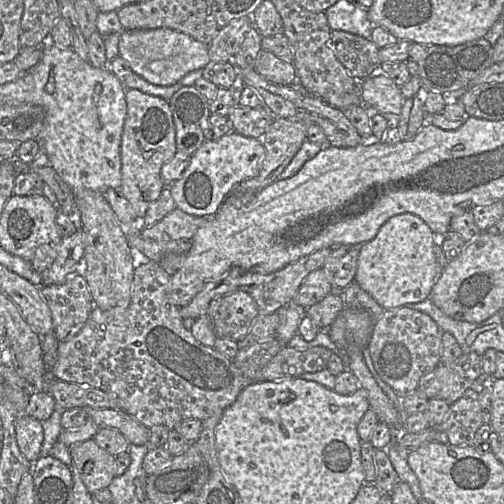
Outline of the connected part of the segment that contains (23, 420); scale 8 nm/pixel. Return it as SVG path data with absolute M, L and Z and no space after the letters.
M25 414L18 415L15 435L21 453L29 462L35 463L40 458L44 440L42 422Z

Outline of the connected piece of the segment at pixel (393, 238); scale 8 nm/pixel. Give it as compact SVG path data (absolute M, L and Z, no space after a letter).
M402 213L392 216L372 240L361 245L354 282L385 310L423 302L429 299L438 279L437 241L438 236L417 215Z

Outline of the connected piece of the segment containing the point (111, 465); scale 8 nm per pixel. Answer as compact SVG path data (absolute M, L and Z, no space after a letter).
M94 439L70 448L74 465L90 494L108 488L116 477L116 457L100 448Z

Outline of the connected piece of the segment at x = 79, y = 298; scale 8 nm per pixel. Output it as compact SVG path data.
M77 272L71 275L63 284L42 285L40 291L51 310L53 332L60 342L67 341L78 334L93 308L97 307L85 277Z

